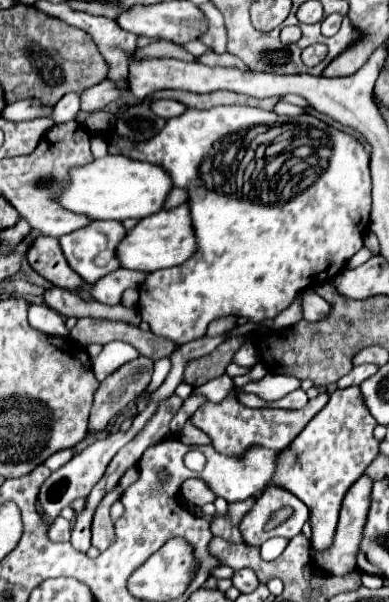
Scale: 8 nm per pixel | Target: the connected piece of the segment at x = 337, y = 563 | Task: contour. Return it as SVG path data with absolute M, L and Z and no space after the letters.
M363 475L361 479L357 479L349 487L349 491L343 499L343 505L341 505L335 541L333 541L333 545L327 553L317 555L317 563L333 575L347 575L349 571L353 571L357 567L357 553L359 553L359 545L361 545L361 539L363 539L363 529L367 525L367 513L369 513L369 507L371 507L371 485L373 485L371 479Z

